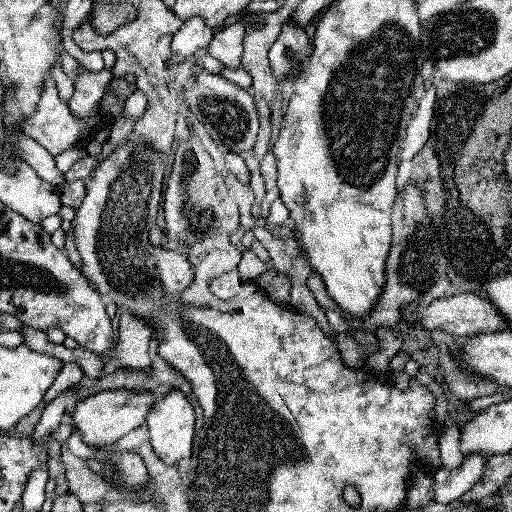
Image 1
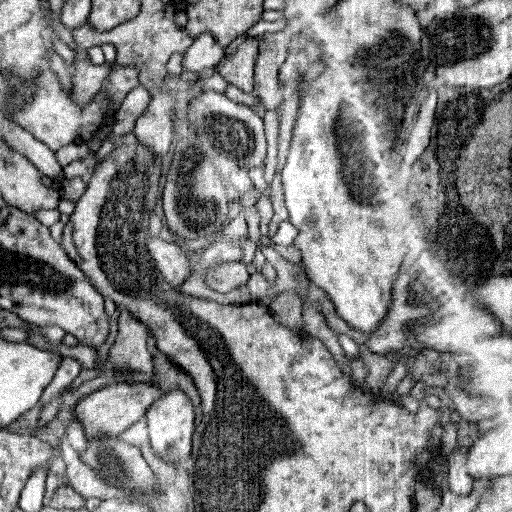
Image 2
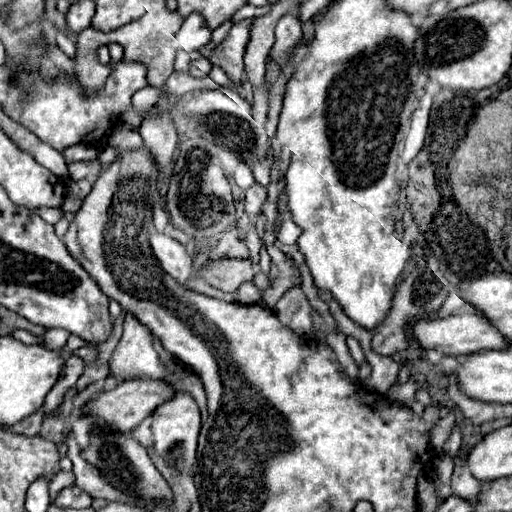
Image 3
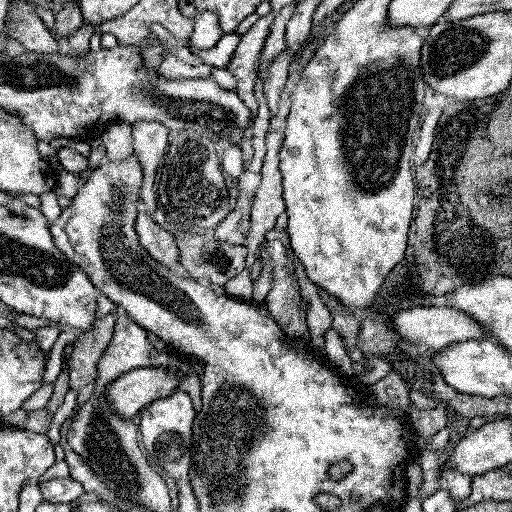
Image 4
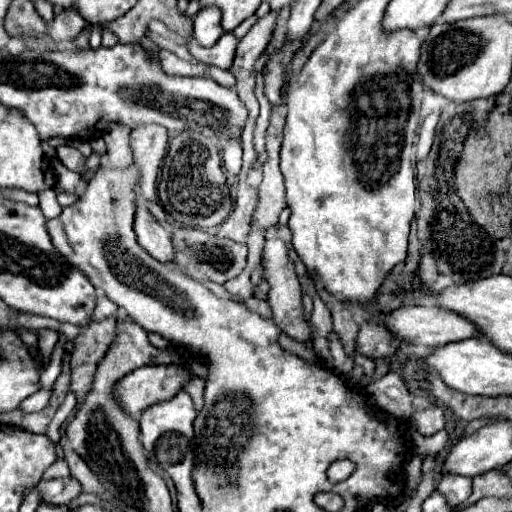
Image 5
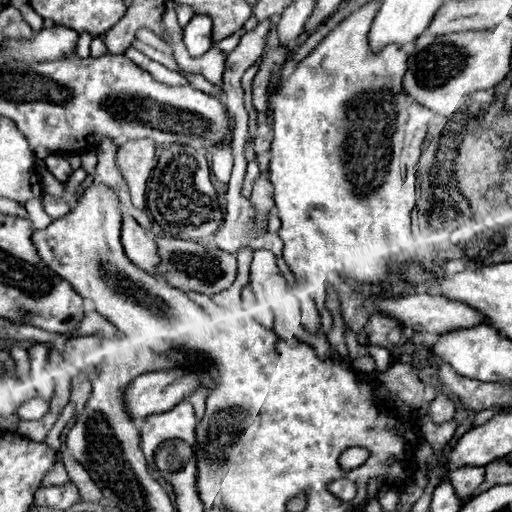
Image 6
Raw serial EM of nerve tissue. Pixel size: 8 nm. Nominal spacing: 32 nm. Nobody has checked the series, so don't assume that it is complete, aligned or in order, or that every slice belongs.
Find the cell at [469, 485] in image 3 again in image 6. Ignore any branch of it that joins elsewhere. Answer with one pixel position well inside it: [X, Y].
[466, 480]

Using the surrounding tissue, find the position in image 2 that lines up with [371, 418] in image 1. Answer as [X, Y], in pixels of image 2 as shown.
[380, 439]

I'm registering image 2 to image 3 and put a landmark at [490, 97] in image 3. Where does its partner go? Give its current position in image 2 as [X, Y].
[495, 97]

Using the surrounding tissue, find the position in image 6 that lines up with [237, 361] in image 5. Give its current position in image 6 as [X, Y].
[237, 369]

